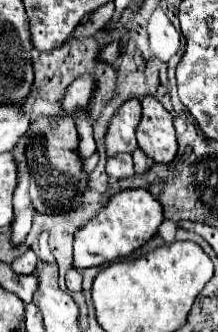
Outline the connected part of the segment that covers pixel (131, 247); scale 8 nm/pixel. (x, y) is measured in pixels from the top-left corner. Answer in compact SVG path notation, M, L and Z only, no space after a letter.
M135 189L135 191L121 191L113 195L109 203L99 211L99 215L77 231L75 255L73 255L75 267L81 269L97 267L131 255L135 249L143 247L147 241L151 241L157 235L163 219L165 219L163 207L149 191Z

